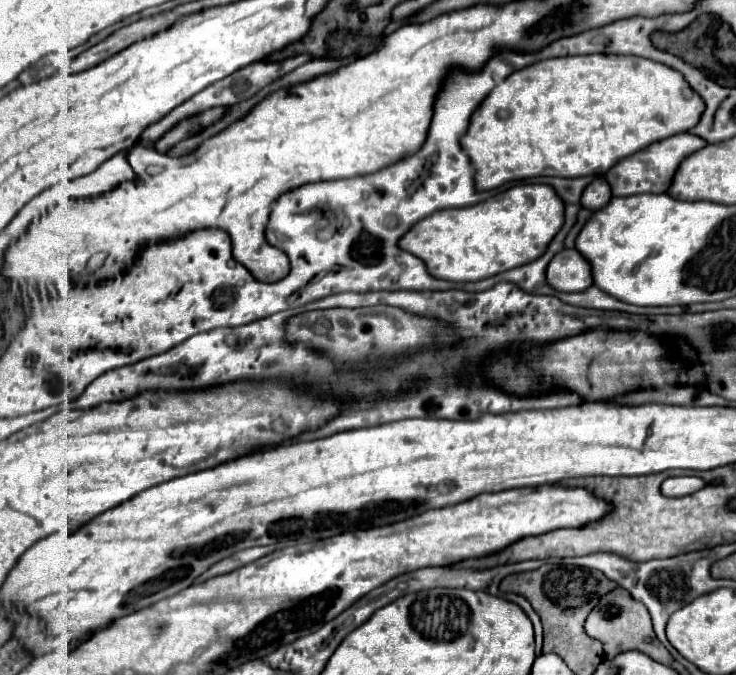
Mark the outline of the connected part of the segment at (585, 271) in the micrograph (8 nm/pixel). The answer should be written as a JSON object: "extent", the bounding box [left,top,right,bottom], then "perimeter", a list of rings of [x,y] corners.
{"extent":[547,249,591,291],"perimeter":[[[563,249],[559,251],[551,263],[547,265],[547,283],[555,291],[585,291],[591,287],[591,269],[589,263],[581,257],[577,249]]]}

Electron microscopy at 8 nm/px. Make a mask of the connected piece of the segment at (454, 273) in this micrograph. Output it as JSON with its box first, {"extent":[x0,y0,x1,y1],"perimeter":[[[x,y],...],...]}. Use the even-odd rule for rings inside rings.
{"extent":[399,183,563,281],"perimeter":[[[529,183],[529,185],[511,187],[511,189],[503,191],[503,193],[497,193],[497,195],[493,195],[493,197],[489,197],[489,199],[477,203],[477,205],[471,205],[471,207],[463,207],[463,209],[441,209],[441,211],[437,211],[437,213],[431,213],[429,217],[425,217],[425,219],[421,219],[419,223],[415,223],[415,225],[399,239],[399,247],[401,247],[403,251],[409,251],[409,253],[417,255],[417,257],[427,265],[427,271],[429,271],[435,279],[445,279],[445,281],[481,281],[481,279],[493,277],[493,275],[497,275],[497,273],[501,273],[501,271],[509,271],[509,269],[513,269],[513,267],[519,267],[519,265],[525,265],[525,263],[535,261],[539,255],[543,255],[543,251],[547,249],[547,245],[549,245],[549,241],[555,237],[555,233],[561,229],[561,225],[563,225],[563,201],[557,197],[555,189],[549,187],[549,185],[531,185],[531,183]]]}

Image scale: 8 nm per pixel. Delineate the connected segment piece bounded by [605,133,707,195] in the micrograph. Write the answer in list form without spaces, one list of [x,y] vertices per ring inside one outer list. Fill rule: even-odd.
[[[679,133],[673,137],[667,137],[659,143],[653,143],[651,147],[645,147],[643,151],[637,151],[635,155],[629,155],[627,159],[621,159],[611,171],[607,171],[607,181],[611,183],[613,195],[637,195],[637,193],[665,193],[671,185],[671,179],[679,167],[679,163],[695,153],[697,149],[705,147],[707,141],[691,135],[691,133]]]

